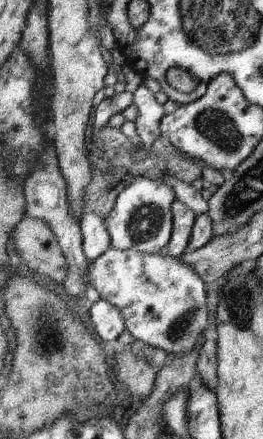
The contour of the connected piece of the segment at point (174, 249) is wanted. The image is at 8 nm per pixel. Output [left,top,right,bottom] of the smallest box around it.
[167,201,196,257]

